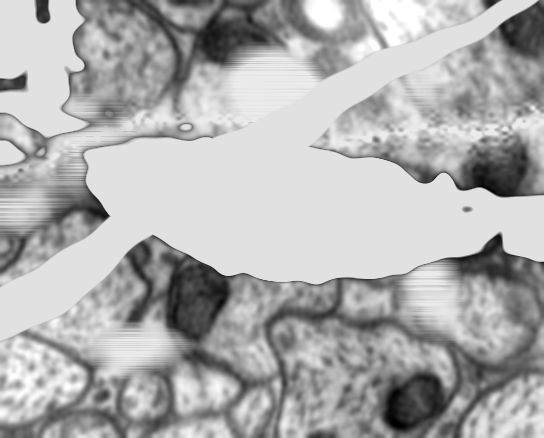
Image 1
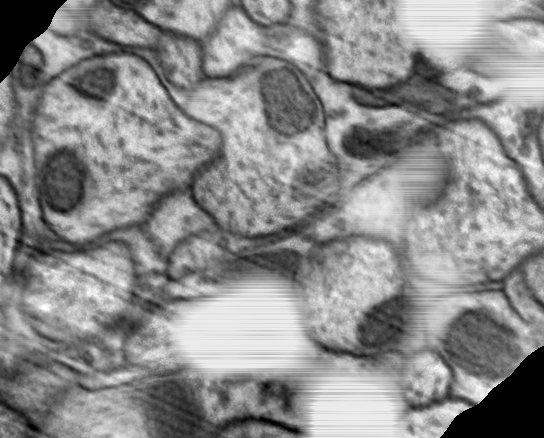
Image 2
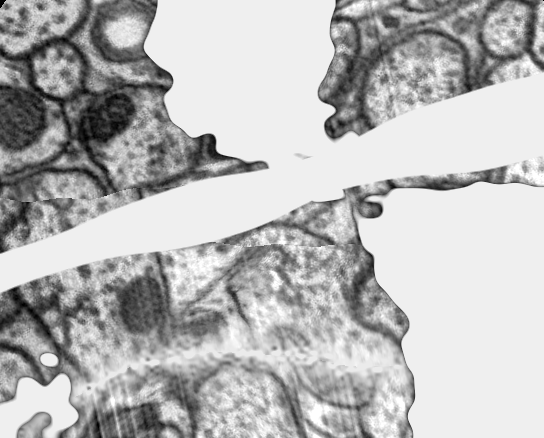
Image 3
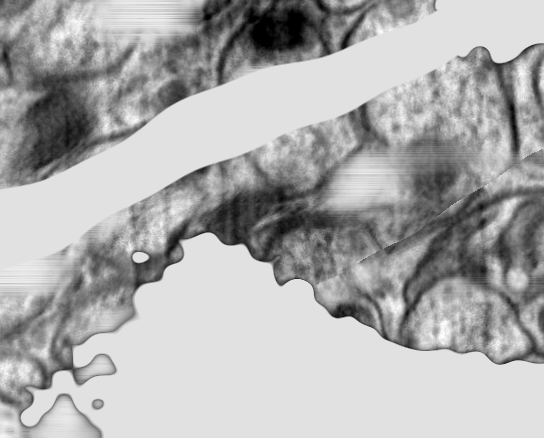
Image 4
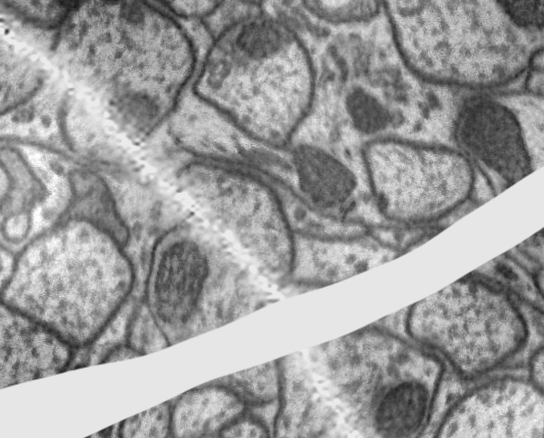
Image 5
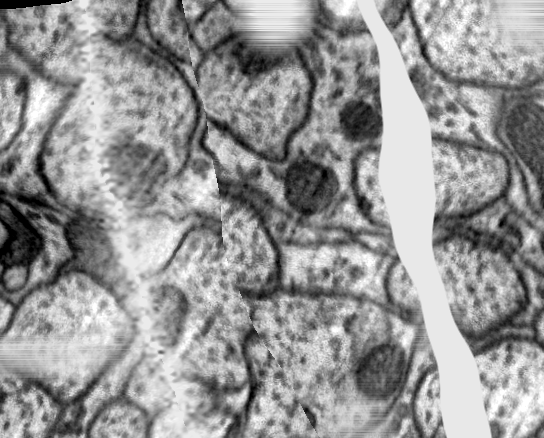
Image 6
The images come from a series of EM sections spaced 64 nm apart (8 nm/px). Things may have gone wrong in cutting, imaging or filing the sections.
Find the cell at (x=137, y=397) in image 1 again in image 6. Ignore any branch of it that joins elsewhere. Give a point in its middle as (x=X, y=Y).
(x=119, y=431)

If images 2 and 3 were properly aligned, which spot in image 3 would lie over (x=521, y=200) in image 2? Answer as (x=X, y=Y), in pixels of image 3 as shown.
(x=43, y=309)

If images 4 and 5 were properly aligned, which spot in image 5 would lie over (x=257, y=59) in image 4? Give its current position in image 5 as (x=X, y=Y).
(x=274, y=62)

